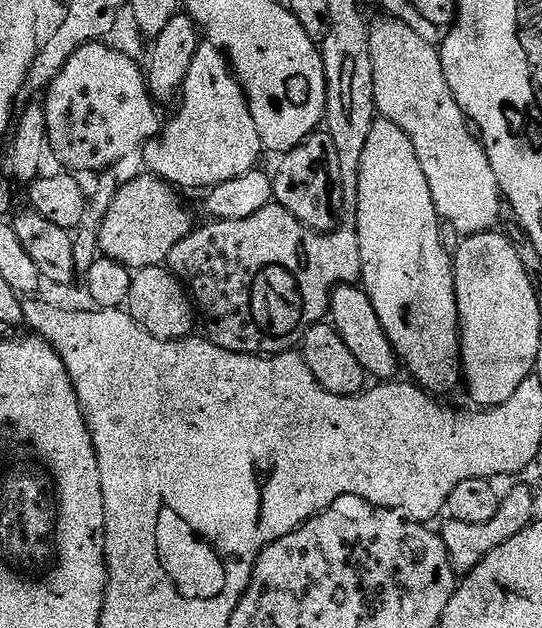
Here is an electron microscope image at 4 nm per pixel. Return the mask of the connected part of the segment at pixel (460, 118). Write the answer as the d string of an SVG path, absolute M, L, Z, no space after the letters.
M383 16L380 17L380 19L380 22L372 21L369 26L369 33L371 35L371 39L369 40L369 52L373 60L373 96L375 97L376 111L393 124L397 124L397 128L401 128L401 132L405 132L405 136L409 136L409 140L413 140L415 151L417 152L417 160L421 160L421 172L425 172L425 176L429 180L429 192L433 196L435 211L439 213L440 219L442 219L446 225L457 228L457 232L461 236L486 234L494 231L496 227L500 225L499 209L504 209L505 202L499 192L497 176L493 176L493 168L489 164L487 149L483 146L482 141L469 136L468 125L466 123L468 117L457 104L457 100L449 88L449 80L445 80L445 72L441 68L438 49L429 45L426 40L421 40L421 36L417 36L417 32L413 32L413 28L409 28L409 24L398 22L397 19L390 16Z

